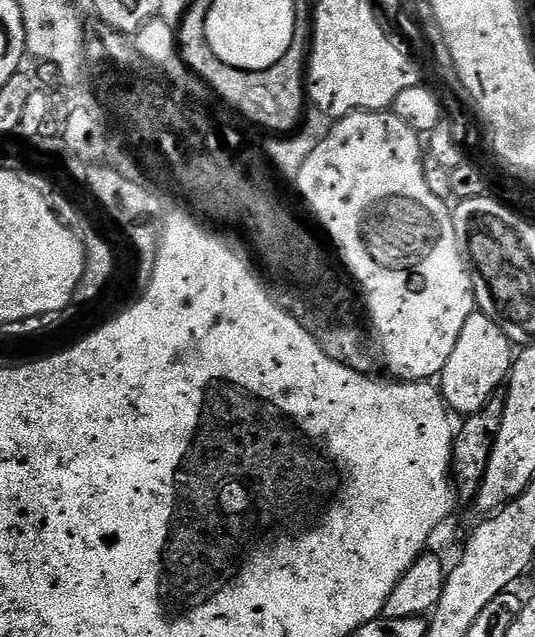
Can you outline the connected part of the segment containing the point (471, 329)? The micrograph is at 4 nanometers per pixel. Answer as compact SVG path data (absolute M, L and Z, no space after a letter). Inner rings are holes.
M472 312L470 318L466 318L466 326L462 326L462 334L458 334L458 342L454 342L450 362L446 362L438 377L445 405L453 413L471 414L483 410L495 388L507 381L513 363L514 345L508 335L483 312Z

